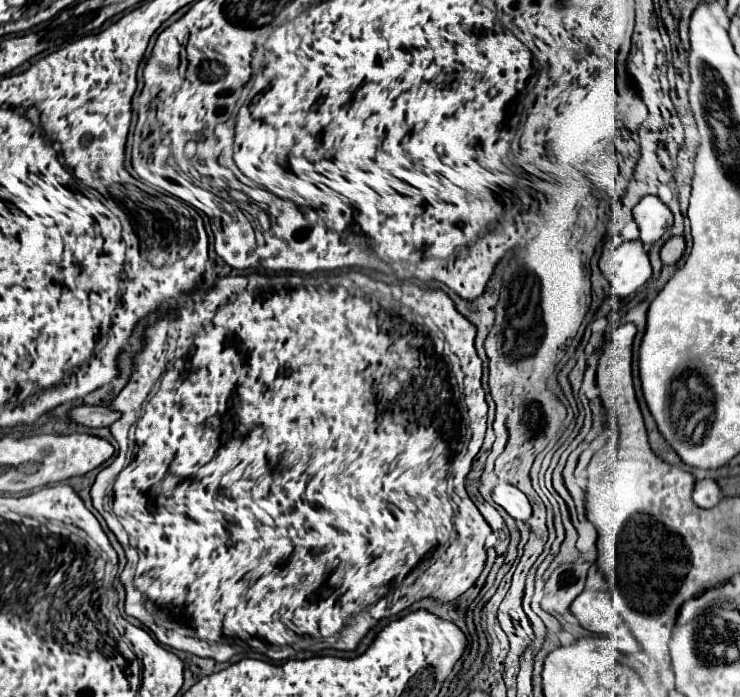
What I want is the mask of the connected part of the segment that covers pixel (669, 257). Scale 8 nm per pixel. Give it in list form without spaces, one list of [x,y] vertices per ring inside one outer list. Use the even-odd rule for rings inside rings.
[[[672,237],[670,241],[664,243],[664,247],[660,249],[660,257],[664,265],[676,265],[678,259],[684,255],[686,251],[686,243],[684,237]]]

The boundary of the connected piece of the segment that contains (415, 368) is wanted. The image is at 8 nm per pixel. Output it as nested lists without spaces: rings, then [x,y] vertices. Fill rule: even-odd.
[[[352,268],[352,269],[342,269],[342,270],[336,270],[336,271],[330,271],[330,270],[328,270],[328,271],[323,271],[323,272],[322,272],[322,273],[325,273],[325,274],[328,274],[328,273],[331,273],[331,272],[335,272],[335,275],[334,275],[334,279],[328,279],[328,277],[320,277],[320,285],[318,285],[318,279],[312,279],[312,277],[298,277],[298,275],[292,275],[292,277],[282,277],[282,275],[276,275],[276,277],[266,277],[266,275],[256,275],[256,273],[254,273],[254,275],[240,275],[240,274],[239,274],[239,275],[231,275],[231,274],[230,274],[230,275],[228,275],[228,276],[226,276],[226,277],[224,277],[224,279],[220,279],[220,281],[218,281],[218,283],[216,283],[216,287],[214,287],[214,291],[212,291],[212,293],[210,293],[210,295],[208,295],[208,299],[206,299],[206,301],[204,301],[204,303],[202,303],[202,305],[200,305],[200,307],[198,307],[198,305],[194,305],[194,307],[190,307],[190,305],[184,305],[184,307],[182,307],[182,309],[176,309],[176,311],[172,311],[172,313],[168,313],[168,315],[166,315],[166,317],[164,317],[164,319],[158,319],[158,321],[156,321],[156,325],[152,325],[152,327],[150,327],[150,329],[148,329],[148,331],[146,331],[146,337],[148,337],[148,343],[146,343],[146,347],[144,347],[144,349],[142,349],[142,353],[138,353],[138,357],[136,357],[136,361],[134,361],[134,363],[136,363],[136,371],[134,371],[134,375],[132,375],[132,379],[130,379],[130,380],[129,380],[129,382],[128,382],[128,385],[126,385],[126,387],[124,387],[124,389],[122,389],[122,391],[120,391],[120,395],[118,395],[118,397],[116,397],[116,399],[114,399],[114,401],[112,401],[112,409],[118,409],[118,411],[122,411],[122,419],[118,419],[118,421],[116,421],[116,423],[114,423],[114,425],[112,425],[112,427],[110,427],[110,431],[112,431],[112,435],[114,435],[114,439],[116,439],[116,441],[118,441],[118,445],[120,445],[120,453],[118,453],[118,457],[116,457],[116,461],[114,461],[114,463],[116,463],[116,467],[114,467],[114,469],[112,469],[112,465],[110,465],[110,467],[108,467],[108,469],[104,469],[104,471],[100,471],[100,473],[98,473],[98,477],[96,477],[96,481],[94,481],[94,485],[92,485],[92,489],[90,489],[90,495],[92,495],[92,503],[94,503],[94,507],[96,507],[96,509],[98,509],[98,511],[100,511],[100,515],[102,515],[102,517],[104,517],[104,521],[106,521],[106,523],[108,523],[108,527],[110,527],[110,529],[112,529],[112,533],[114,533],[114,535],[116,535],[116,539],[118,539],[118,541],[120,541],[120,527],[122,527],[122,531],[124,531],[124,533],[126,533],[126,539],[128,539],[128,547],[136,547],[136,551],[138,551],[138,563],[136,563],[136,571],[134,571],[134,573],[132,573],[132,569],[130,569],[130,571],[128,571],[128,569],[126,569],[126,571],[124,571],[124,573],[120,573],[120,579],[122,579],[122,583],[124,583],[124,585],[126,585],[126,613],[128,613],[128,615],[130,615],[130,617],[134,617],[134,619],[138,619],[138,621],[140,621],[140,623],[142,623],[142,625],[146,625],[146,627],[148,627],[148,629],[150,629],[150,631],[152,631],[152,633],[154,633],[154,637],[156,637],[156,639],[158,639],[158,641],[160,641],[160,643],[162,643],[162,645],[168,645],[168,647],[172,647],[172,649],[180,649],[180,651],[188,651],[188,653],[194,653],[194,655],[198,655],[198,657],[212,657],[212,659],[216,659],[216,661],[228,661],[228,659],[230,659],[230,657],[232,657],[232,655],[236,655],[236,653],[244,653],[244,651],[258,651],[258,653],[262,653],[262,655],[266,655],[266,657],[270,657],[270,659],[274,659],[274,661],[282,661],[282,659],[288,659],[288,657],[292,657],[292,655],[296,655],[296,653],[298,653],[298,651],[304,651],[304,649],[310,649],[310,651],[320,651],[320,649],[324,649],[324,647],[334,647],[334,649],[344,649],[344,651],[348,651],[348,649],[354,649],[354,647],[356,647],[356,645],[358,645],[358,641],[360,641],[360,639],[362,639],[362,637],[364,637],[364,635],[366,635],[366,633],[368,633],[368,629],[370,629],[370,627],[374,627],[374,625],[376,625],[376,623],[378,623],[378,621],[380,621],[380,619],[382,619],[382,617],[386,617],[386,615],[396,615],[396,613],[398,613],[398,611],[402,611],[402,609],[404,609],[404,607],[408,607],[408,605],[410,605],[410,603],[414,603],[414,601],[416,601],[416,599],[420,599],[420,597],[424,597],[424,595],[432,595],[432,597],[438,597],[438,599],[442,599],[442,601],[452,601],[452,599],[456,599],[456,597],[460,597],[460,595],[462,595],[462,593],[464,593],[464,591],[466,591],[466,589],[468,589],[468,587],[472,587],[472,585],[474,585],[474,581],[476,581],[476,579],[478,579],[478,577],[480,577],[480,573],[482,573],[482,569],[484,569],[484,565],[486,565],[486,549],[484,549],[484,541],[486,541],[486,537],[488,537],[488,535],[490,535],[490,533],[492,533],[492,529],[490,529],[490,525],[488,525],[488,523],[486,523],[486,519],[484,519],[484,517],[482,517],[482,513],[480,513],[480,511],[478,511],[478,507],[476,507],[476,505],[474,505],[474,503],[472,503],[472,499],[470,499],[470,497],[468,497],[468,493],[466,493],[466,489],[464,489],[464,479],[466,479],[466,475],[468,475],[468,471],[470,471],[470,465],[472,465],[472,459],[474,459],[474,457],[476,457],[476,453],[478,453],[478,449],[480,449],[480,445],[482,445],[482,439],[484,439],[484,431],[486,431],[486,411],[488,411],[488,405],[486,405],[486,401],[484,401],[484,389],[482,389],[482,385],[480,385],[480,377],[482,377],[482,361],[480,361],[480,357],[478,357],[478,355],[476,355],[476,349],[474,349],[474,335],[476,335],[476,327],[474,327],[474,325],[472,325],[472,323],[470,323],[470,321],[468,321],[468,319],[464,319],[464,317],[462,317],[462,315],[460,315],[460,313],[458,313],[458,311],[456,311],[456,307],[454,307],[454,303],[452,303],[452,299],[450,299],[450,297],[448,297],[448,295],[446,295],[446,293],[444,293],[444,291],[442,291],[442,290],[441,290],[441,289],[438,289],[438,291],[435,291],[435,290],[433,290],[433,289],[427,289],[427,288],[426,288],[426,289],[423,289],[423,288],[420,288],[420,287],[418,287],[418,286],[417,286],[417,285],[416,285],[416,284],[415,284],[415,282],[418,282],[418,281],[419,281],[419,279],[418,279],[418,277],[416,277],[416,278],[403,278],[403,282],[400,282],[400,281],[398,281],[398,279],[397,279],[397,278],[395,278],[395,277],[394,277],[394,276],[392,276],[392,274],[391,274],[391,275],[388,275],[388,273],[386,273],[386,274],[384,274],[384,273],[385,273],[385,272],[384,272],[384,271],[387,271],[387,270],[377,270],[377,271],[376,271],[376,272],[369,272],[369,271],[368,271],[368,270],[359,270],[359,269],[354,269],[354,268]],[[182,315],[190,315],[190,317],[192,317],[192,321],[190,321],[190,323],[186,323],[186,321],[188,321],[188,319],[186,319],[186,317],[182,317]],[[186,347],[192,347],[192,363],[184,363],[184,361],[190,361],[190,355],[186,355]],[[154,385],[158,385],[158,387],[156,387],[156,393],[154,393],[154,396],[153,396],[153,397],[150,397],[150,401],[148,401],[148,403],[146,403],[146,413],[144,413],[144,415],[142,415],[142,417],[140,417],[140,419],[138,419],[138,415],[140,415],[140,407],[142,407],[142,403],[144,403],[144,399],[146,399],[146,397],[148,397],[148,393],[150,393],[150,389],[152,389],[152,387],[154,387]],[[460,397],[464,397],[464,401],[465,401],[465,404],[466,404],[466,410],[467,410],[467,412],[468,412],[468,415],[469,415],[469,417],[470,417],[470,429],[472,429],[472,441],[470,441],[470,445],[468,445],[468,453],[466,453],[466,452],[464,452],[464,453],[458,453],[458,449],[460,449],[460,447],[462,447],[462,441],[464,441],[464,437],[462,437],[462,435],[464,435],[464,413],[462,413],[462,409],[460,409]],[[136,419],[138,419],[138,425],[136,425],[136,431],[135,431],[135,443],[136,443],[136,445],[137,445],[137,446],[138,446],[138,447],[134,447],[134,449],[133,449],[133,455],[136,455],[136,456],[133,456],[133,457],[132,457],[132,459],[128,459],[128,461],[126,461],[126,453],[127,453],[127,451],[128,451],[128,450],[129,450],[129,440],[128,440],[128,429],[130,429],[130,425],[132,425],[132,423],[134,423],[134,421],[136,421]],[[463,456],[464,456],[464,459],[462,459],[462,465],[460,465],[460,469],[458,469],[458,471],[456,471],[456,466],[457,466],[457,464],[456,464],[456,463],[455,463],[455,468],[453,468],[453,461],[452,461],[452,459],[454,459],[454,457],[458,457],[458,458],[462,458],[462,457],[463,457]],[[448,469],[450,469],[450,470],[451,470],[451,471],[450,471],[450,474],[451,474],[451,476],[452,476],[452,480],[453,480],[453,475],[454,475],[454,473],[455,473],[455,471],[456,471],[456,475],[454,475],[454,495],[452,495],[452,501],[454,501],[454,503],[456,503],[456,515],[455,515],[455,516],[454,516],[454,519],[456,519],[456,533],[458,533],[458,539],[454,539],[454,541],[452,541],[452,545],[450,545],[450,547],[448,547],[448,549],[446,549],[446,551],[444,551],[444,555],[442,555],[442,557],[438,557],[438,559],[436,559],[436,561],[434,561],[434,563],[432,563],[432,565],[430,565],[430,567],[428,567],[428,569],[426,569],[426,571],[424,571],[424,573],[422,573],[422,575],[420,575],[420,577],[418,577],[418,579],[416,579],[416,581],[414,581],[414,583],[412,583],[412,585],[410,585],[410,587],[396,587],[396,589],[394,589],[394,591],[388,591],[388,595],[384,595],[384,593],[386,593],[386,589],[388,589],[388,587],[392,587],[392,585],[394,585],[394,583],[398,583],[398,581],[402,581],[402,579],[404,579],[404,577],[406,577],[406,575],[408,575],[408,573],[410,573],[410,567],[416,567],[416,565],[418,565],[418,563],[420,563],[420,561],[422,561],[422,559],[424,559],[424,557],[426,557],[426,555],[428,555],[428,553],[430,553],[430,551],[432,551],[432,549],[434,549],[434,547],[438,547],[438,545],[440,545],[440,541],[442,541],[442,543],[446,543],[446,541],[448,541],[448,539],[450,539],[450,533],[452,533],[452,505],[450,505],[450,501],[448,501],[448,495],[446,495],[446,475],[448,475]]]

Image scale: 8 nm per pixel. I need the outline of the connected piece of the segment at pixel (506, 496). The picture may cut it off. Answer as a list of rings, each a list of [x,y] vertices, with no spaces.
[[[500,481],[494,491],[492,491],[492,497],[494,501],[508,511],[510,517],[514,517],[516,521],[528,521],[530,515],[532,515],[532,507],[530,507],[530,501],[528,497],[518,489],[518,487],[512,487],[510,483],[504,483]]]

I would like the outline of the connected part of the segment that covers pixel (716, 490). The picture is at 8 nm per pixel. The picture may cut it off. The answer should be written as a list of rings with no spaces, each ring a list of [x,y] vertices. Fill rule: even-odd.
[[[706,477],[706,479],[700,479],[696,483],[692,497],[694,497],[696,505],[708,509],[708,507],[714,507],[722,499],[722,491],[720,491],[720,487],[718,487],[718,483],[714,479]]]

